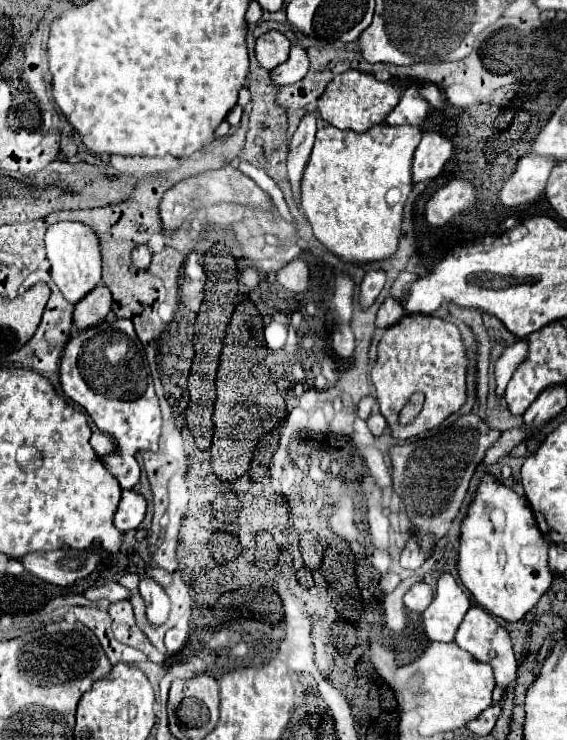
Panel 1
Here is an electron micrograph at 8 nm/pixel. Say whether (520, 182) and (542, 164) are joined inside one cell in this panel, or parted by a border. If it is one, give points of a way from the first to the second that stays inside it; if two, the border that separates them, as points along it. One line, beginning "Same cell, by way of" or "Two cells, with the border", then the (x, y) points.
Same cell, by way of (532, 172)

